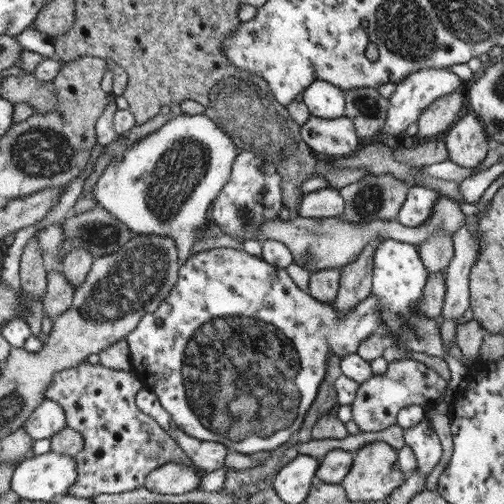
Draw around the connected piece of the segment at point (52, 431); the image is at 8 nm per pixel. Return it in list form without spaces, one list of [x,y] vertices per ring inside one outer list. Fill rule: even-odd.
[[[43,398],[41,404],[31,412],[23,428],[25,428],[25,434],[33,438],[33,442],[41,438],[53,438],[57,432],[67,428],[65,410],[51,398]]]

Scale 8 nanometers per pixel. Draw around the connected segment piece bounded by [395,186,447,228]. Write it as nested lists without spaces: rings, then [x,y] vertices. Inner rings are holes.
[[[409,186],[407,198],[405,198],[399,214],[395,216],[395,220],[407,228],[421,228],[421,226],[429,224],[431,212],[433,212],[435,202],[439,198],[447,198],[447,196],[443,196],[439,190],[429,190],[429,188],[421,188],[421,186],[411,188]]]

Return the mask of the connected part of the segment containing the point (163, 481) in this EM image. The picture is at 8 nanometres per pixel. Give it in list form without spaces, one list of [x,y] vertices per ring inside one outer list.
[[[163,464],[161,468],[149,472],[145,478],[145,488],[159,494],[185,494],[197,490],[203,478],[203,470],[195,466]]]

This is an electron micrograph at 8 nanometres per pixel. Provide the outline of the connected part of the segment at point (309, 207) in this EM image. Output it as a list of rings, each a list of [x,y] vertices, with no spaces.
[[[333,188],[331,190],[317,190],[317,192],[311,192],[301,198],[299,210],[295,216],[315,218],[315,220],[335,218],[343,212],[343,208],[345,208],[345,202],[337,190],[333,190]]]

